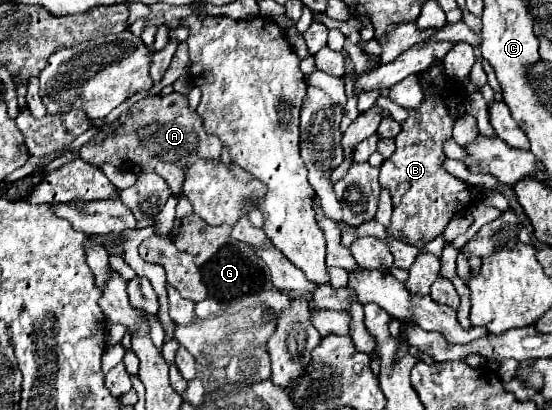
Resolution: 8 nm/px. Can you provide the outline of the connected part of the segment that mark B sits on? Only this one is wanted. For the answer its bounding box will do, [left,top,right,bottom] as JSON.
[378,78,476,248]

